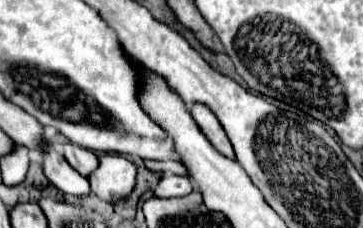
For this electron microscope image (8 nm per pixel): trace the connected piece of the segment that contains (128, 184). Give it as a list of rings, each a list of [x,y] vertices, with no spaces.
[[[103,154],[99,168],[89,178],[91,192],[109,204],[127,200],[137,184],[137,168],[119,154]]]

